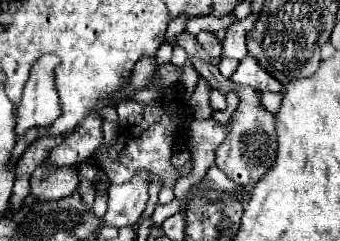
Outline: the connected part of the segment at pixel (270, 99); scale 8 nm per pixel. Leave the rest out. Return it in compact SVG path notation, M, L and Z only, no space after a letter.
M264 92L261 96L262 105L265 108L268 108L270 112L278 112L281 101L283 99L283 93L272 93L272 92Z

